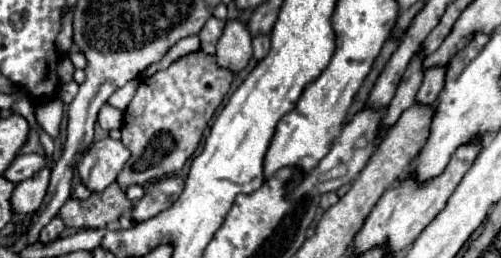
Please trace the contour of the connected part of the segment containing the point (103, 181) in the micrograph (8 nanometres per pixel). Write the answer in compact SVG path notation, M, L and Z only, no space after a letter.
M107 137L93 143L79 163L81 183L89 185L91 191L103 191L117 179L129 157L131 153L123 141Z

